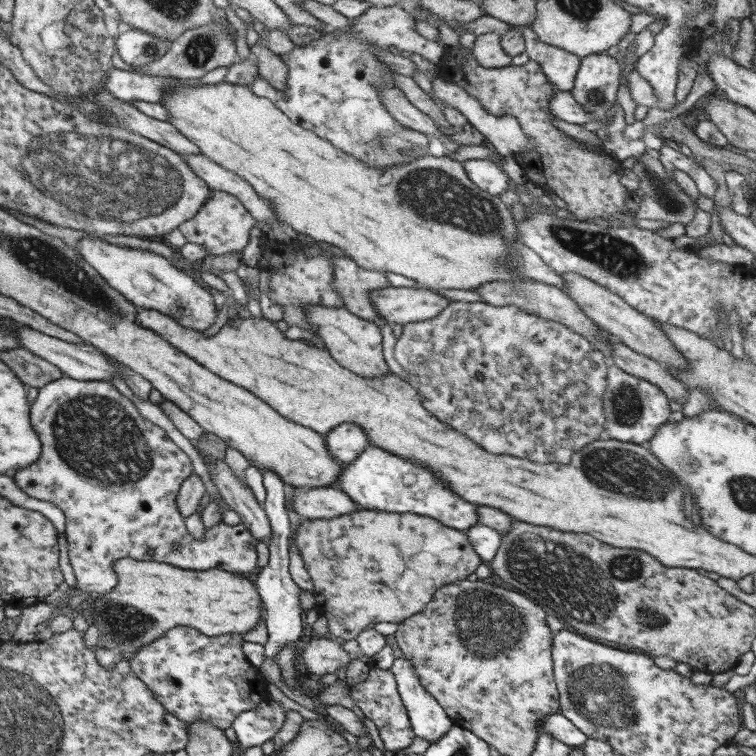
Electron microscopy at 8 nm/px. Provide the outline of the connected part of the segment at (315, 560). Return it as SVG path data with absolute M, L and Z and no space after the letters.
M359 509L355 512L349 512L349 514L343 514L343 516L334 516L334 518L324 520L301 520L296 527L293 541L295 541L295 547L301 555L303 566L312 582L312 594L314 597L313 609L318 612L318 616L323 616L327 621L327 628L329 634L336 638L341 638L343 641L353 640L367 624L375 624L376 622L393 622L393 624L399 624L405 618L413 616L413 614L419 612L430 601L430 597L441 586L449 584L451 582L460 581L465 579L468 574L473 573L475 568L481 563L479 555L473 551L471 543L466 538L466 534L461 531L457 531L447 526L443 526L434 520L424 516L419 516L413 513L393 513L393 512L377 512L375 510Z

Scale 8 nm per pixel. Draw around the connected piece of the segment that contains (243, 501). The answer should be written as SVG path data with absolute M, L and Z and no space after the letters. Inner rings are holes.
M223 461L212 463L210 469L207 469L210 471L208 472L209 478L215 485L221 498L231 510L234 510L239 515L239 519L241 519L240 524L245 526L249 535L253 536L258 542L268 542L271 539L271 528L268 519L265 516L264 510L257 504L249 486L243 484Z

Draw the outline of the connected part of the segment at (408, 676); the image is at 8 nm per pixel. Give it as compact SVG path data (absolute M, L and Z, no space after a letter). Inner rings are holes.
M403 657L393 659L390 668L396 690L405 707L414 737L435 742L452 727L452 722L437 701L425 691L412 664Z

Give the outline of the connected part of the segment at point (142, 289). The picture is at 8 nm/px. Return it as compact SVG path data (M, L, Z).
M89 236L80 238L74 248L109 287L119 291L136 307L157 310L173 318L179 326L197 332L207 330L215 321L215 304L207 289L199 287L189 275L181 273L163 256L149 250L110 244L99 237Z

